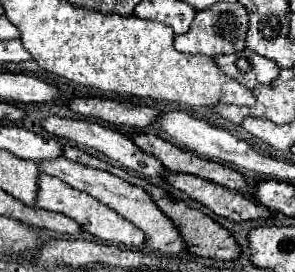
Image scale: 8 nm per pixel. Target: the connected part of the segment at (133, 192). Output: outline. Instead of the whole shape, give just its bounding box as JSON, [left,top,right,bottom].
[36,158,186,256]

